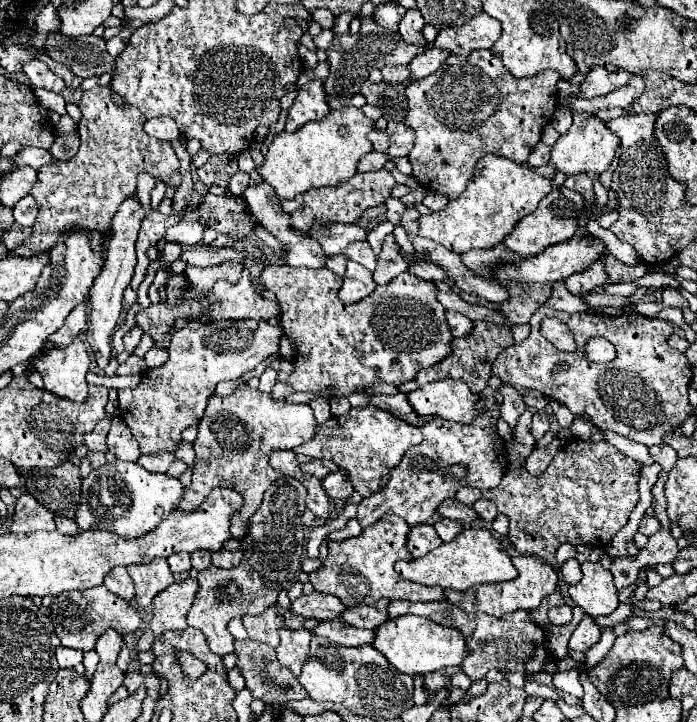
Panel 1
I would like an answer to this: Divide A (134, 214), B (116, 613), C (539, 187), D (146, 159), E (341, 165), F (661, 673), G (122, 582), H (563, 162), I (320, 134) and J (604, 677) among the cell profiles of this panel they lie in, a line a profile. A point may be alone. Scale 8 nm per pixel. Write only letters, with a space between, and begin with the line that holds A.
A
B
C
D
E I
F J
G
H

